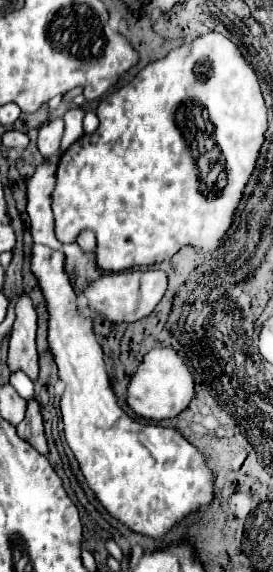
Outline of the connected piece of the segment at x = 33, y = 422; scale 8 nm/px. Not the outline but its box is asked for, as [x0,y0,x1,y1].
[17,399,47,455]

